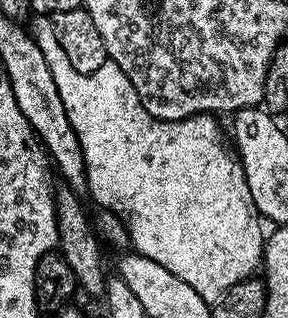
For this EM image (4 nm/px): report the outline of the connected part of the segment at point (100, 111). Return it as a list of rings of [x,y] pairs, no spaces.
[[[37,17],[34,20],[33,28],[31,28],[33,40],[39,45],[39,49],[43,49],[43,57],[47,57],[47,65],[51,65],[51,77],[55,77],[55,86],[59,88],[59,97],[63,97],[63,109],[67,109],[71,129],[75,129],[75,133],[79,137],[79,145],[85,158],[87,195],[90,195],[98,203],[98,208],[117,215],[124,222],[124,226],[128,230],[128,242],[136,254],[151,257],[151,261],[163,265],[163,269],[171,269],[171,273],[175,273],[175,277],[187,281],[187,285],[191,285],[191,289],[195,289],[195,293],[199,293],[199,297],[203,297],[206,301],[216,300],[221,292],[229,287],[234,287],[236,283],[244,283],[254,274],[253,263],[260,264],[262,262],[266,236],[261,235],[263,223],[257,214],[257,206],[251,201],[251,189],[247,189],[245,171],[240,162],[231,154],[230,148],[228,151],[221,144],[221,135],[217,132],[216,121],[213,120],[216,118],[209,113],[198,113],[189,119],[180,119],[179,121],[153,119],[147,113],[147,109],[143,109],[143,105],[139,101],[139,93],[135,93],[131,81],[127,81],[127,73],[123,73],[123,69],[119,69],[119,65],[106,61],[99,69],[95,69],[95,73],[90,75],[79,73],[71,65],[71,61],[67,61],[67,53],[63,53],[63,49],[59,49],[59,41],[55,41],[52,18]]]

